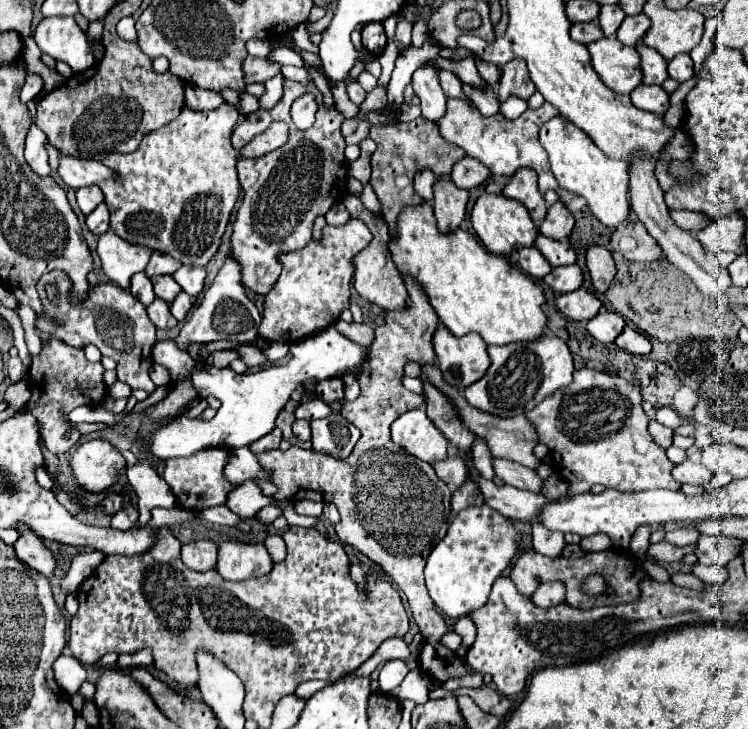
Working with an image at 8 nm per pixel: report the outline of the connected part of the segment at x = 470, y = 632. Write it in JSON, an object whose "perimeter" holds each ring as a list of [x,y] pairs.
{"perimeter":[[[460,617],[460,619],[456,621],[456,625],[454,625],[454,631],[462,637],[462,645],[456,649],[456,655],[458,655],[460,659],[464,659],[468,647],[472,647],[472,643],[474,643],[476,625],[470,621],[470,617]]]}

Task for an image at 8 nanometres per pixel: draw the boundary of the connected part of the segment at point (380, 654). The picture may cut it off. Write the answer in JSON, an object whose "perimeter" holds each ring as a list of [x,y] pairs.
{"perimeter":[[[386,639],[386,641],[378,647],[378,651],[376,651],[362,667],[356,669],[356,673],[358,673],[358,675],[360,675],[360,673],[370,675],[380,663],[390,661],[390,659],[400,659],[400,661],[404,661],[410,671],[418,669],[418,661],[416,661],[416,657],[412,657],[412,653],[410,653],[408,645],[404,643],[404,639]]]}

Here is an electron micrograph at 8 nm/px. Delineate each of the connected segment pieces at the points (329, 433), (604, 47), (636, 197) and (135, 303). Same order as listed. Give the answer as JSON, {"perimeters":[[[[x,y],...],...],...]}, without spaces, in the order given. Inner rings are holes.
{"perimeters":[[[[330,413],[324,419],[314,419],[310,421],[310,427],[312,449],[338,459],[346,459],[360,437],[360,431],[340,413]]],[[[602,37],[588,45],[590,63],[602,83],[614,93],[632,93],[642,83],[640,55],[616,37]]],[[[634,153],[634,161],[630,165],[630,201],[632,201],[632,211],[644,223],[646,231],[664,249],[666,259],[670,263],[674,263],[678,269],[682,269],[696,283],[700,293],[704,293],[708,297],[724,293],[732,285],[728,269],[726,269],[726,275],[716,275],[716,269],[706,261],[706,253],[700,247],[700,243],[696,239],[692,239],[692,235],[688,231],[678,229],[676,223],[670,219],[668,207],[666,207],[662,195],[664,193],[662,193],[656,177],[654,177],[654,161],[648,161],[648,157],[644,157],[642,153]]],[[[56,269],[56,271],[50,271],[41,277],[38,281],[38,293],[40,293],[40,301],[44,305],[44,313],[40,313],[36,319],[38,331],[42,331],[50,337],[56,337],[72,347],[80,347],[80,349],[86,347],[88,343],[94,343],[102,355],[108,355],[116,361],[116,371],[118,371],[120,381],[128,383],[132,389],[144,389],[144,391],[152,393],[156,389],[156,385],[148,377],[148,369],[152,365],[150,355],[152,355],[152,345],[156,343],[156,327],[172,329],[178,323],[170,313],[170,305],[162,299],[156,299],[152,305],[148,305],[148,315],[146,315],[146,307],[130,291],[124,291],[118,285],[108,283],[108,281],[100,281],[98,285],[90,287],[90,293],[86,293],[86,297],[80,299],[78,303],[72,303],[70,289],[72,289],[72,281],[64,271]],[[46,283],[58,285],[58,289],[60,289],[60,301],[58,301],[60,305],[58,307],[62,307],[62,313],[56,313],[54,305],[50,305],[50,301],[46,297],[46,289],[44,289]]]]}

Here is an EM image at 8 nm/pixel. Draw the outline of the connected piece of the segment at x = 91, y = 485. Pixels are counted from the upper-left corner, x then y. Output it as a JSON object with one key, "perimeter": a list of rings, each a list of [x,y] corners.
{"perimeter":[[[94,439],[78,445],[70,459],[70,467],[78,489],[102,493],[118,481],[120,471],[126,469],[126,461],[112,443]]]}

